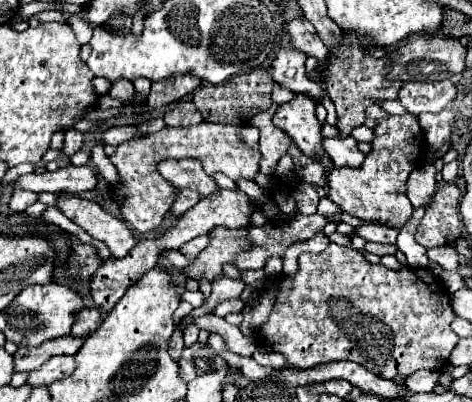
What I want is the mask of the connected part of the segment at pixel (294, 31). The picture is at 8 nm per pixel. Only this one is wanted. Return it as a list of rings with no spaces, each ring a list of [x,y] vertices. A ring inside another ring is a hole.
[[[296,17],[292,19],[288,25],[286,25],[288,33],[290,33],[290,39],[292,39],[292,45],[294,49],[310,55],[310,57],[316,57],[320,67],[326,65],[326,59],[328,59],[328,49],[326,45],[322,45],[314,25],[304,19],[304,17]]]

